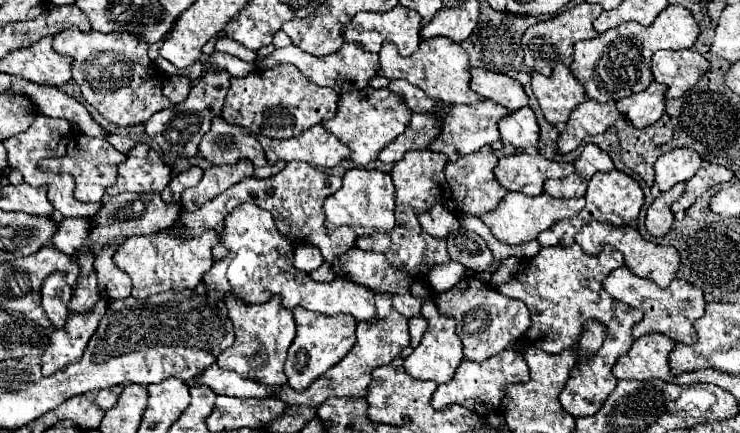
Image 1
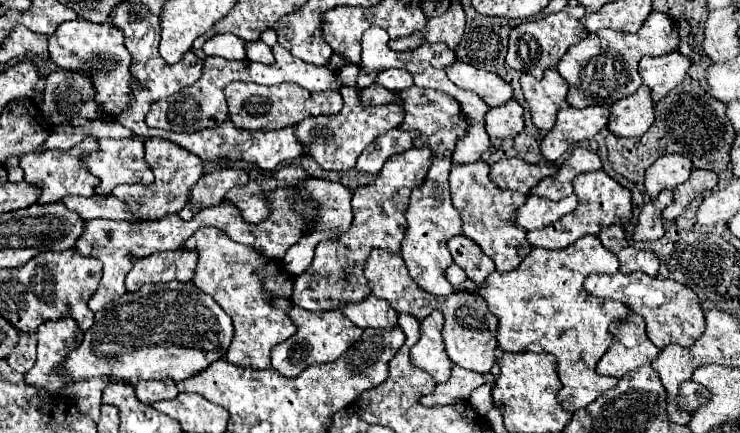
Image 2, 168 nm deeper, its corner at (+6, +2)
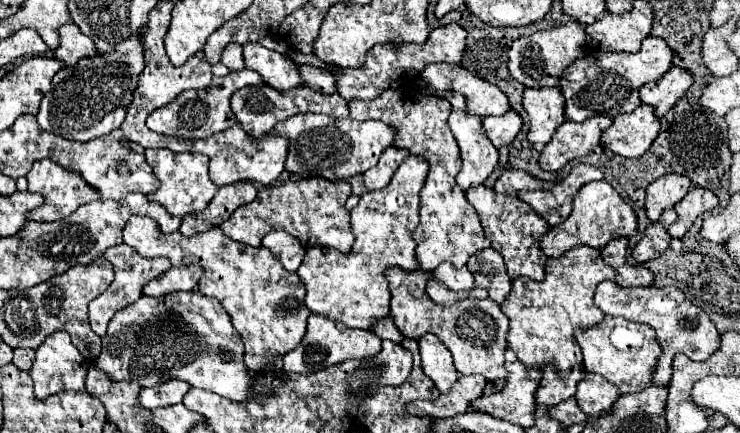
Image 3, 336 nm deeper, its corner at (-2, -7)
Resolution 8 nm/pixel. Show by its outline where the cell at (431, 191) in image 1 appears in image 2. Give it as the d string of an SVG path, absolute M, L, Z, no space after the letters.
M410 148L402 154L394 154L384 164L382 172L372 184L358 186L352 190L352 226L348 234L342 234L338 240L322 240L316 246L312 266L296 278L292 300L296 306L318 312L318 310L342 310L346 304L362 302L371 291L364 277L364 266L372 248L382 248L398 254L400 242L406 234L404 214L408 208L410 190L420 186L430 168L432 152L428 148Z

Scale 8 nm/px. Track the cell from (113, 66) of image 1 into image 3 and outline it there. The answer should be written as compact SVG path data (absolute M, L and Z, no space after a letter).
M70 21L64 27L60 27L60 47L54 51L56 59L60 59L66 67L76 65L82 57L96 57L98 49L94 47L94 41Z

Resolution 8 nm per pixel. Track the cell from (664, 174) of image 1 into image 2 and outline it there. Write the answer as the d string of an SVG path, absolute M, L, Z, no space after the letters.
M680 154L660 156L644 174L644 190L650 200L654 200L662 190L674 190L678 184L686 182L692 172L688 158Z

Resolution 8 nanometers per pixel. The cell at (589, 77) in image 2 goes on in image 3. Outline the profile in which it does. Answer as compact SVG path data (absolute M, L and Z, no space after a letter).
M648 35L642 41L642 49L638 53L604 53L596 51L586 55L584 59L576 59L564 77L560 79L560 89L566 97L566 117L570 121L584 121L592 115L608 115L614 119L622 113L632 113L640 105L638 89L644 83L660 79L672 67L674 51L662 37Z

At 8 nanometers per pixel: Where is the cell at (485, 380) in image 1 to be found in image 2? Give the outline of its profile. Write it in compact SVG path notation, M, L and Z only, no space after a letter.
M454 366L450 380L444 384L438 384L432 394L422 396L420 404L424 406L436 406L436 404L444 406L444 404L458 404L458 402L466 404L470 398L470 392L486 382L488 382L486 374L464 370L462 366Z

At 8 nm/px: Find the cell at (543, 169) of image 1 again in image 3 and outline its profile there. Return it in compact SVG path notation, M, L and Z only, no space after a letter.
M506 169L496 185L494 185L494 191L498 193L504 193L504 195L510 195L510 197L518 197L520 191L528 191L528 189L552 189L554 183L548 183L548 181L540 181L524 171L518 171L518 169Z

